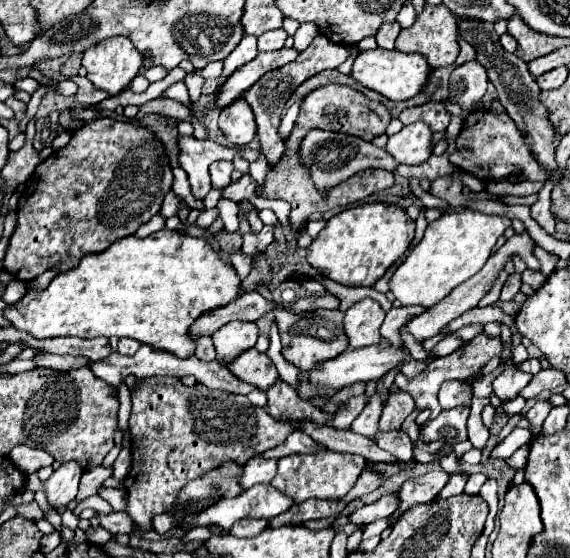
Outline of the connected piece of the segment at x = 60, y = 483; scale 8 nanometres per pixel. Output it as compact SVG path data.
M64 463L52 473L48 481L40 481L36 473L29 475L26 487L32 492L44 491L48 497L48 505L58 511L78 495L78 483L80 483L82 471L84 469L78 463Z

